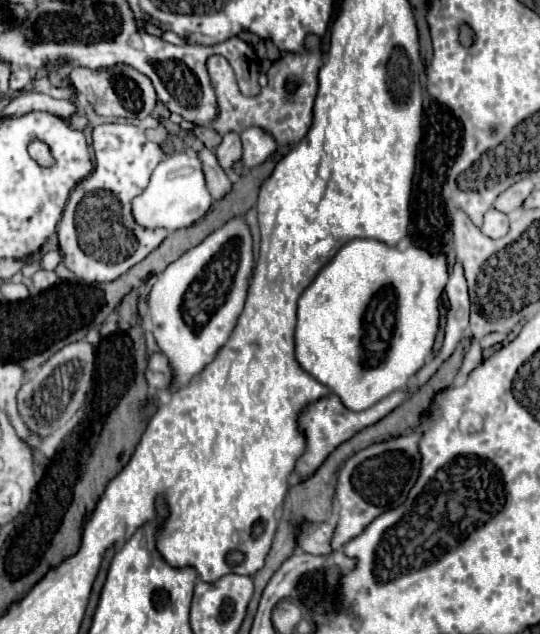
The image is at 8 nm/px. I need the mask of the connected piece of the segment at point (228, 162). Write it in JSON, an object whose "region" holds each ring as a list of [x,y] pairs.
{"region":[[[228,132],[224,134],[222,138],[222,144],[216,148],[216,156],[218,156],[218,162],[224,170],[230,170],[232,164],[236,160],[240,160],[242,156],[242,146],[240,146],[240,134],[236,132]]]}

